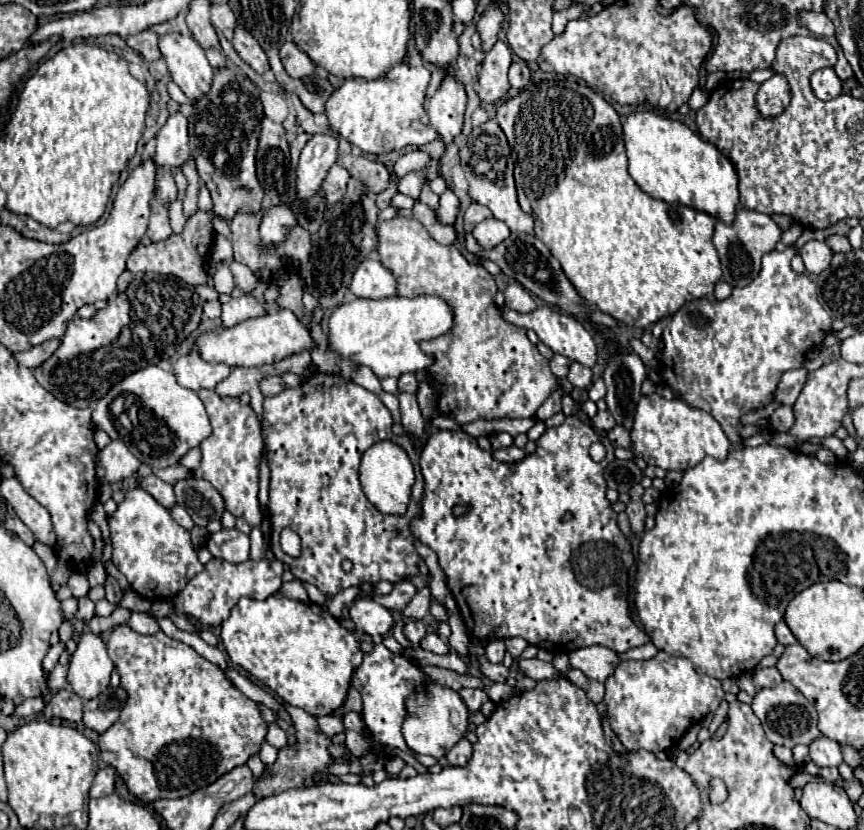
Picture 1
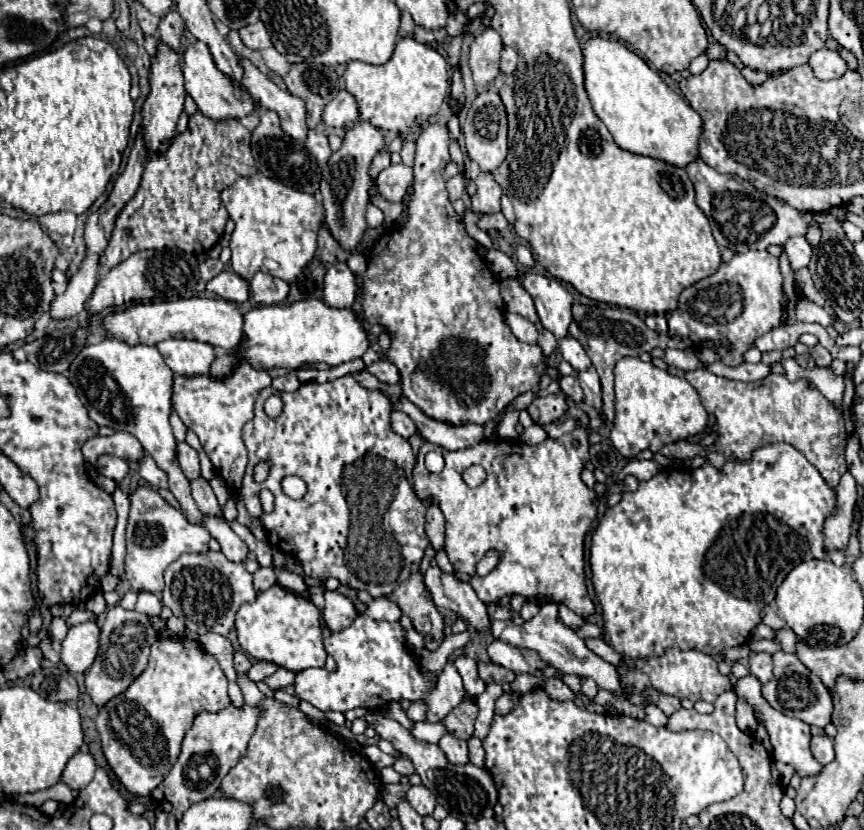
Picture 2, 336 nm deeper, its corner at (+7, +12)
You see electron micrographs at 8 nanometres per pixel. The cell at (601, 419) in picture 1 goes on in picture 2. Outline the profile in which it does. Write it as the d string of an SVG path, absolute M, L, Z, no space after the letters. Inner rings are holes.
M562 377L562 379L560 379L560 389L562 389L564 395L566 395L568 399L572 399L574 403L584 401L584 393L582 393L576 377Z

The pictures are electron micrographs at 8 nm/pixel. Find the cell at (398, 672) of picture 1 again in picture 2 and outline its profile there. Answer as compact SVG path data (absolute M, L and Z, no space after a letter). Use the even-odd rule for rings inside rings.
M358 615L356 621L348 629L342 629L340 633L330 635L324 641L324 649L326 649L328 655L334 657L336 671L330 673L326 669L304 669L304 671L296 673L296 683L294 683L296 697L300 697L302 701L308 701L310 705L314 705L320 711L346 713L346 711L352 711L352 709L358 709L358 707L368 709L368 711L380 711L380 709L384 709L386 705L390 705L394 701L404 701L406 699L410 703L424 703L428 707L426 709L426 721L428 723L438 723L456 705L460 705L460 701L466 695L464 685L462 685L462 677L460 677L460 673L458 673L458 669L454 667L452 661L448 661L436 677L432 677L432 673L424 671L418 665L416 657L410 653L410 649L404 643L404 633L402 633L402 627L400 627L398 621L388 623L388 621L376 621L368 615Z

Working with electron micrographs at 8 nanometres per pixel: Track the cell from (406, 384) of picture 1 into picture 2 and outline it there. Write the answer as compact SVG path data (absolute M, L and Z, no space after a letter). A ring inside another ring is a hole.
M376 361L374 365L368 367L368 371L382 383L398 383L400 381L400 373L398 373L396 365L392 365L388 361Z

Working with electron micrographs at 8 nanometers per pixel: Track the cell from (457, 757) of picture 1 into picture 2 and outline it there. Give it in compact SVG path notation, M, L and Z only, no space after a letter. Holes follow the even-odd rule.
M478 737L468 739L468 751L470 751L470 763L476 767L482 767L484 765L484 749L482 749L482 741Z

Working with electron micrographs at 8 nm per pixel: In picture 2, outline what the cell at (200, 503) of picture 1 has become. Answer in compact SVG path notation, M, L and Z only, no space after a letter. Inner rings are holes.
M178 443L178 463L184 471L184 475L192 481L200 477L200 461L198 453L188 443Z

